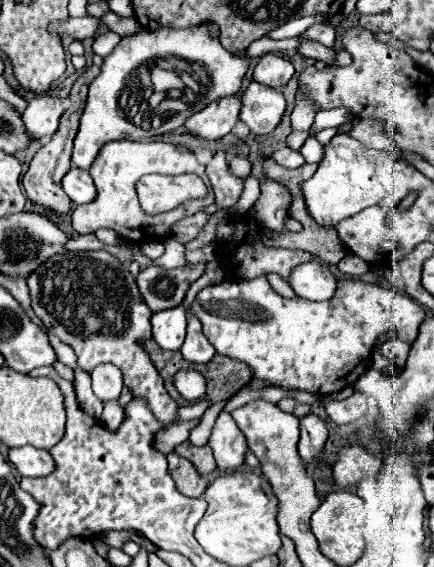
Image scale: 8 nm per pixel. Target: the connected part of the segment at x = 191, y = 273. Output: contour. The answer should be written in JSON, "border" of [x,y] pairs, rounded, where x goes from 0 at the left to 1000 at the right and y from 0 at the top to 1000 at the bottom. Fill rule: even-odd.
{"border":[[[470,467],[415,471],[415,474],[373,474],[341,471],[327,474],[313,489],[323,520],[350,549],[410,541],[438,506],[470,478]]]}

